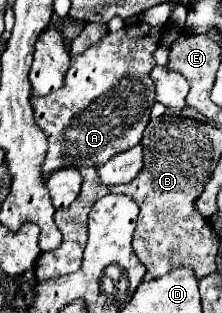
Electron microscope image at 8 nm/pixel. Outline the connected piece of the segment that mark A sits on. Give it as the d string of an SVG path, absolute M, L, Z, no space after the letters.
M144 22L130 24L118 32L108 32L100 44L88 48L84 54L70 60L70 70L66 74L64 86L48 96L32 98L34 120L48 138L48 154L42 164L44 178L50 178L62 168L84 168L102 166L112 156L136 146L142 132L150 120L150 108L154 104L154 84L150 80L150 70L154 68L152 52L156 50L156 30Z

